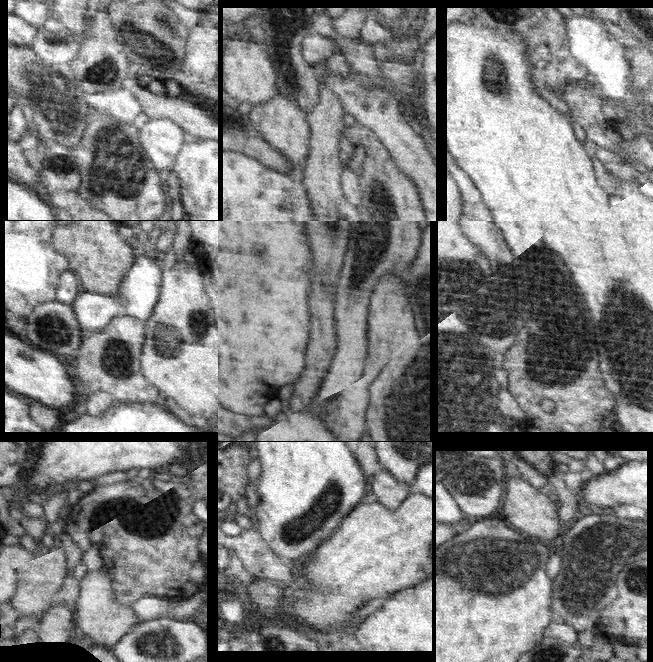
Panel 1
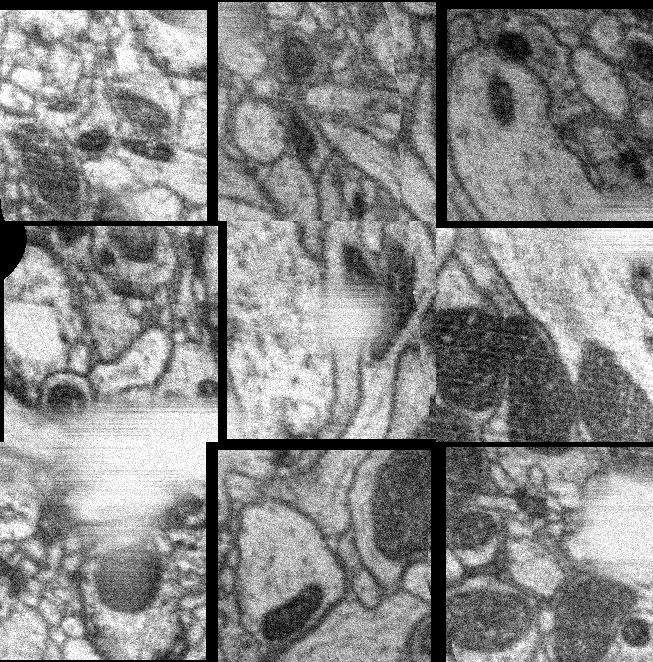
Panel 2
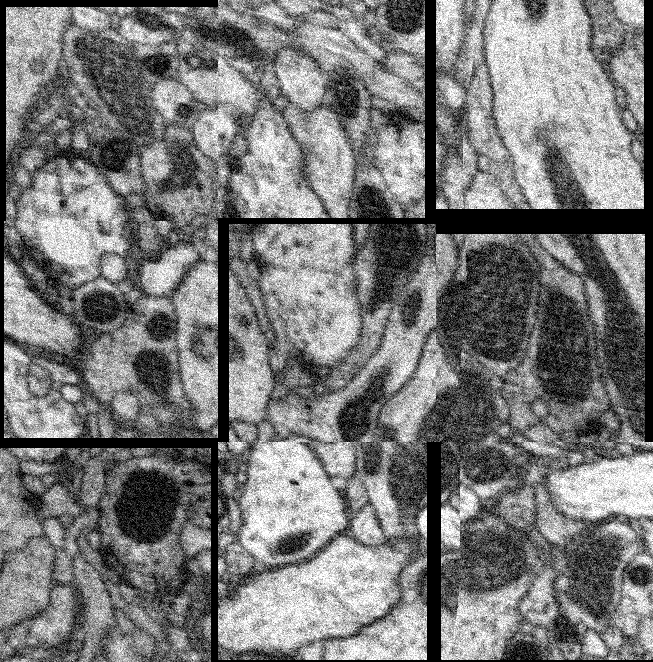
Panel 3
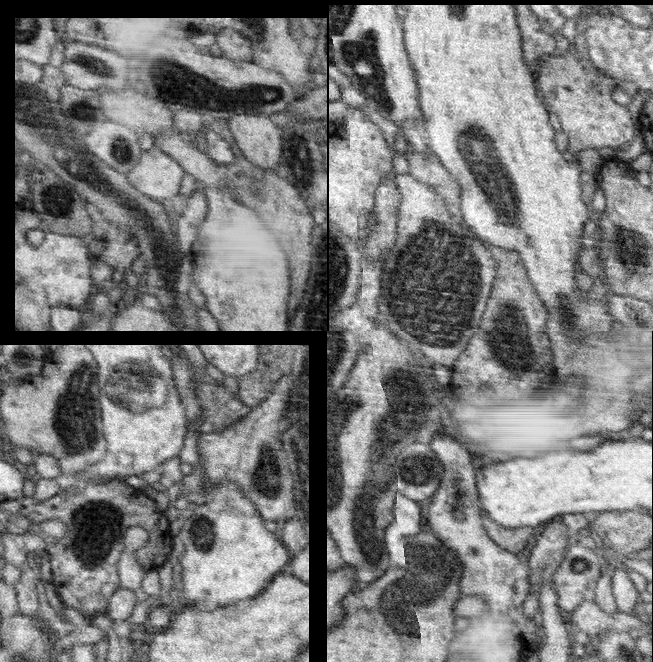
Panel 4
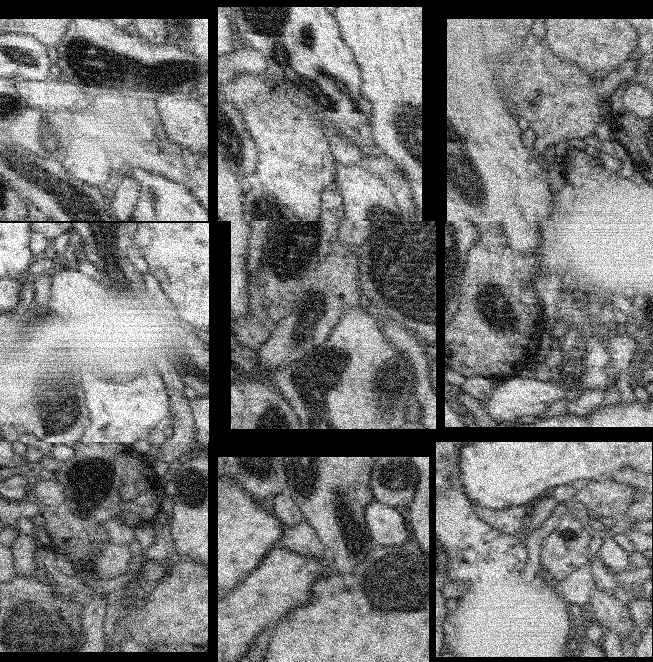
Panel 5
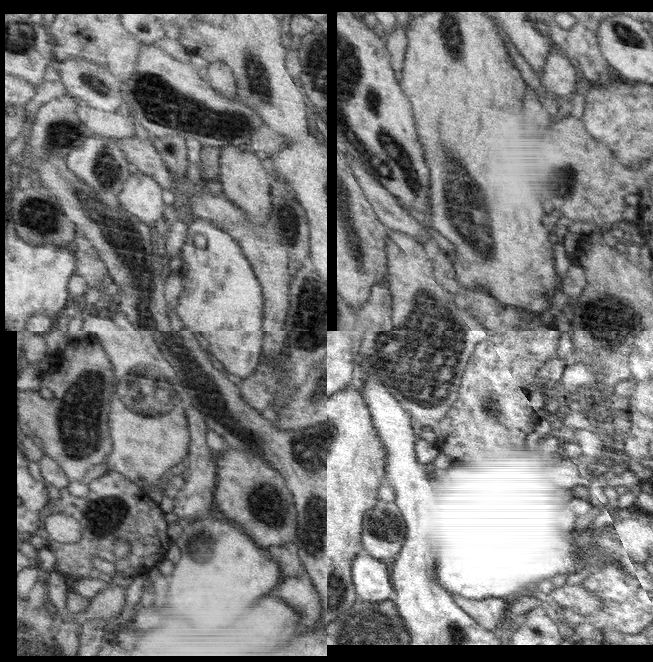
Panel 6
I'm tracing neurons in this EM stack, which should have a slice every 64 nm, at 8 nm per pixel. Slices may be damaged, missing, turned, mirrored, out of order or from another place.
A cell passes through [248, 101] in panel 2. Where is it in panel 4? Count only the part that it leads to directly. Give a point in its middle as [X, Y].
[256, 136]

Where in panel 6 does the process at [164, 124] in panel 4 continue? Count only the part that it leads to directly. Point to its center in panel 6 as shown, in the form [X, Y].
[112, 125]

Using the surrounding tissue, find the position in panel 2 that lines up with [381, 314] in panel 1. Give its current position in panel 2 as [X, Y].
[408, 368]

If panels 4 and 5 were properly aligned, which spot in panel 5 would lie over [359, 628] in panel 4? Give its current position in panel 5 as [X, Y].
[345, 606]

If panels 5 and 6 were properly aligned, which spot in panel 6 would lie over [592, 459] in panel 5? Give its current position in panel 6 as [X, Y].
[576, 561]

